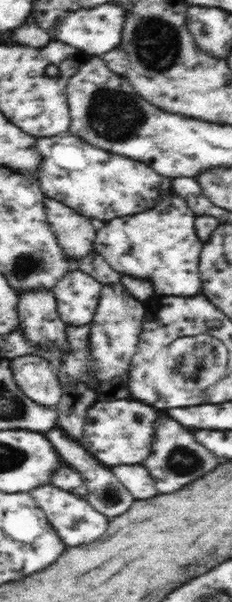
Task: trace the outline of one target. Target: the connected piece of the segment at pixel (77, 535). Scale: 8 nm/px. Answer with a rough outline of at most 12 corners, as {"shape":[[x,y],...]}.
{"shape":[[51,484],[29,494],[67,546],[89,544],[107,516]]}

